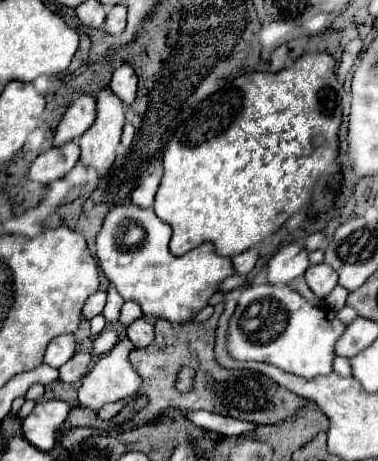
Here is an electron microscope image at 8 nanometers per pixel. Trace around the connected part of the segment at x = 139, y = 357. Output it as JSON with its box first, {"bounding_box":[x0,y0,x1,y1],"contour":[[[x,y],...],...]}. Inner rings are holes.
{"bounding_box":[130,305,304,425],"contour":[[[218,305],[214,317],[202,323],[194,321],[194,323],[184,323],[184,325],[170,325],[164,319],[156,321],[154,343],[150,343],[150,347],[130,351],[130,363],[136,369],[136,373],[142,377],[140,393],[146,395],[148,399],[154,399],[154,397],[164,397],[166,391],[170,391],[170,395],[174,395],[174,407],[182,411],[204,409],[210,413],[218,413],[218,415],[226,415],[232,419],[242,419],[242,421],[258,423],[258,425],[282,421],[284,417],[288,417],[290,413],[294,413],[298,407],[304,405],[302,397],[286,391],[284,387],[276,385],[274,381],[254,371],[228,371],[214,361],[212,347],[214,347],[214,331],[216,331],[220,309],[222,307]],[[194,327],[212,327],[212,329],[194,329]],[[184,365],[196,371],[194,389],[186,395],[174,389],[176,373]]]}

